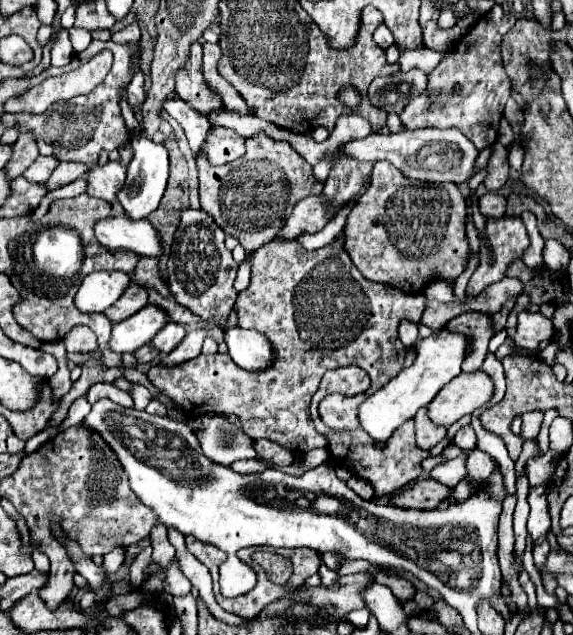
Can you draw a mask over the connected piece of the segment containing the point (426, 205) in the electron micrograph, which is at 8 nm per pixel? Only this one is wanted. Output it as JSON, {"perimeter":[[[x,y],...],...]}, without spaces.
{"perimeter":[[[389,162],[375,164],[373,182],[351,210],[343,232],[347,252],[359,272],[403,292],[421,294],[431,280],[457,278],[467,264],[465,198],[461,190],[453,184],[447,184],[447,194],[435,194],[435,188],[419,188],[415,180],[401,178]]]}

